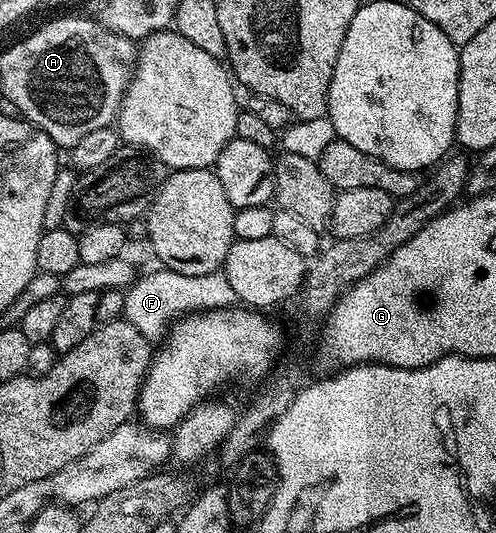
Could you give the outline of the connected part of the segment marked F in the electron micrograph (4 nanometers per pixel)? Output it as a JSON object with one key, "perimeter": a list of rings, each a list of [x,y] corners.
{"perimeter":[[[159,267],[138,276],[124,294],[124,320],[131,323],[151,345],[160,344],[165,339],[175,320],[206,309],[230,308],[236,302],[231,283],[222,270],[207,275],[183,275]]]}

